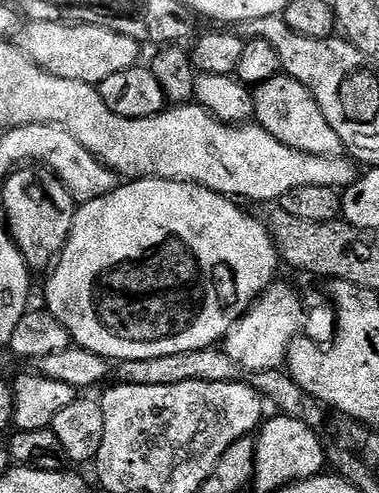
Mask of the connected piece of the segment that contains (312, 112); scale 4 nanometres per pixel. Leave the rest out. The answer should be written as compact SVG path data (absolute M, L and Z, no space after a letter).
M279 75L268 79L268 83L253 86L254 116L253 120L261 129L268 131L284 147L292 147L308 155L336 157L343 152L344 146L340 135L328 127L328 119L324 119L324 111L320 111L320 103L312 95L312 91L304 83L296 79Z

